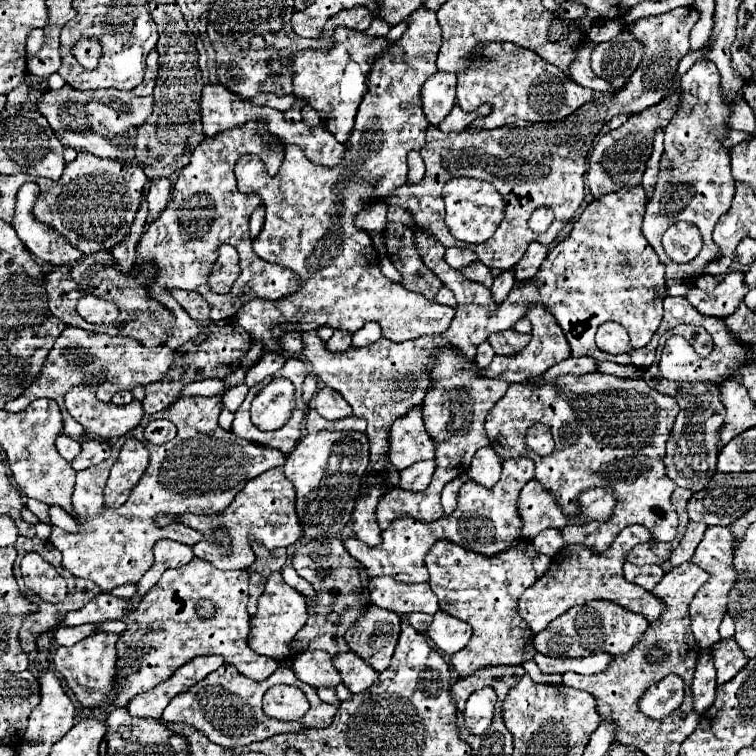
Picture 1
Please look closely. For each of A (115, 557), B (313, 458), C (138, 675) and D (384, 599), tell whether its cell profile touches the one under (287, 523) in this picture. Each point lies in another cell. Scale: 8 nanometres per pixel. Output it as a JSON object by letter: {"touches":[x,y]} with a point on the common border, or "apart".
{"A":{"touches":[226,507]},"B":{"touches":[294,501]},"C":{"touches":[219,568]},"D":"apart"}

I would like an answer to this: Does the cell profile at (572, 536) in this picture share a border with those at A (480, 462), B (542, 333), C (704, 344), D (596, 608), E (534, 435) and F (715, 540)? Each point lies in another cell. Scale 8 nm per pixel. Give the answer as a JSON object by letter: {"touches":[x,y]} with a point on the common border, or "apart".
{"A":{"touches":[495,452]},"B":{"touches":[524,382]},"C":{"touches":[670,429]},"D":"apart","E":{"touches":[550,434]},"F":"apart"}

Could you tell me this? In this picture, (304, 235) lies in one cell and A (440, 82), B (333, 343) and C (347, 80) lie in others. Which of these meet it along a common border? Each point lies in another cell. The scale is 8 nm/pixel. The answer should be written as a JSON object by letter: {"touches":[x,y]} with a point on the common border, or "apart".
{"A":{"touches":[420,97]},"B":{"touches":[344,329]},"C":{"touches":[366,90]}}

